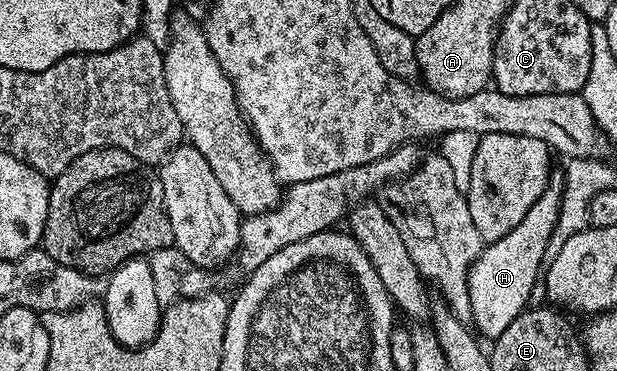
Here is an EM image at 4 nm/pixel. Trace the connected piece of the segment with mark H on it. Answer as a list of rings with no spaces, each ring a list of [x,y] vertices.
[[[549,179],[548,188],[542,198],[538,198],[538,202],[534,202],[534,206],[526,210],[522,222],[518,222],[518,226],[514,226],[514,230],[510,230],[506,238],[498,238],[481,247],[480,257],[476,259],[468,275],[468,289],[472,310],[471,323],[474,328],[476,324],[475,331],[485,341],[496,341],[502,330],[506,330],[506,326],[510,326],[510,322],[514,322],[514,318],[518,318],[518,314],[522,314],[525,308],[529,307],[531,300],[528,299],[541,283],[542,269],[546,264],[544,255],[550,252],[552,235],[560,226],[560,209],[563,206],[563,179]]]

